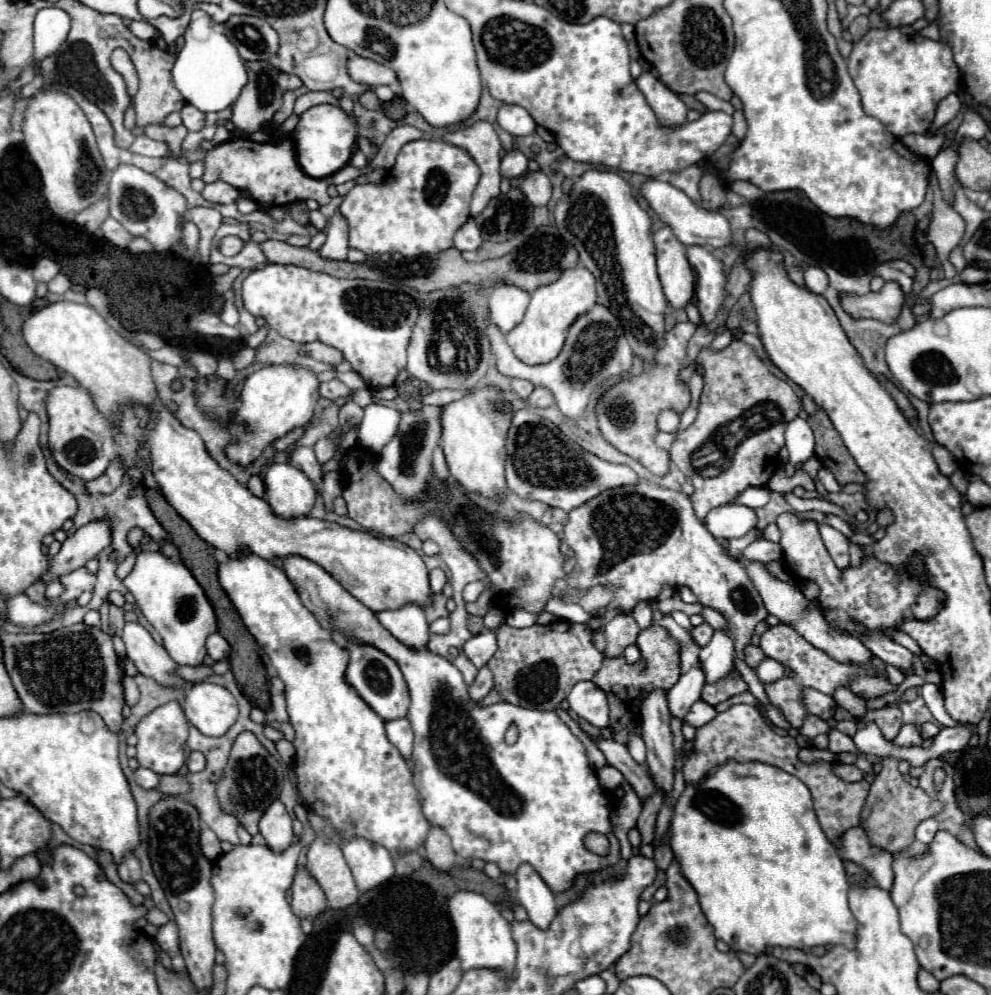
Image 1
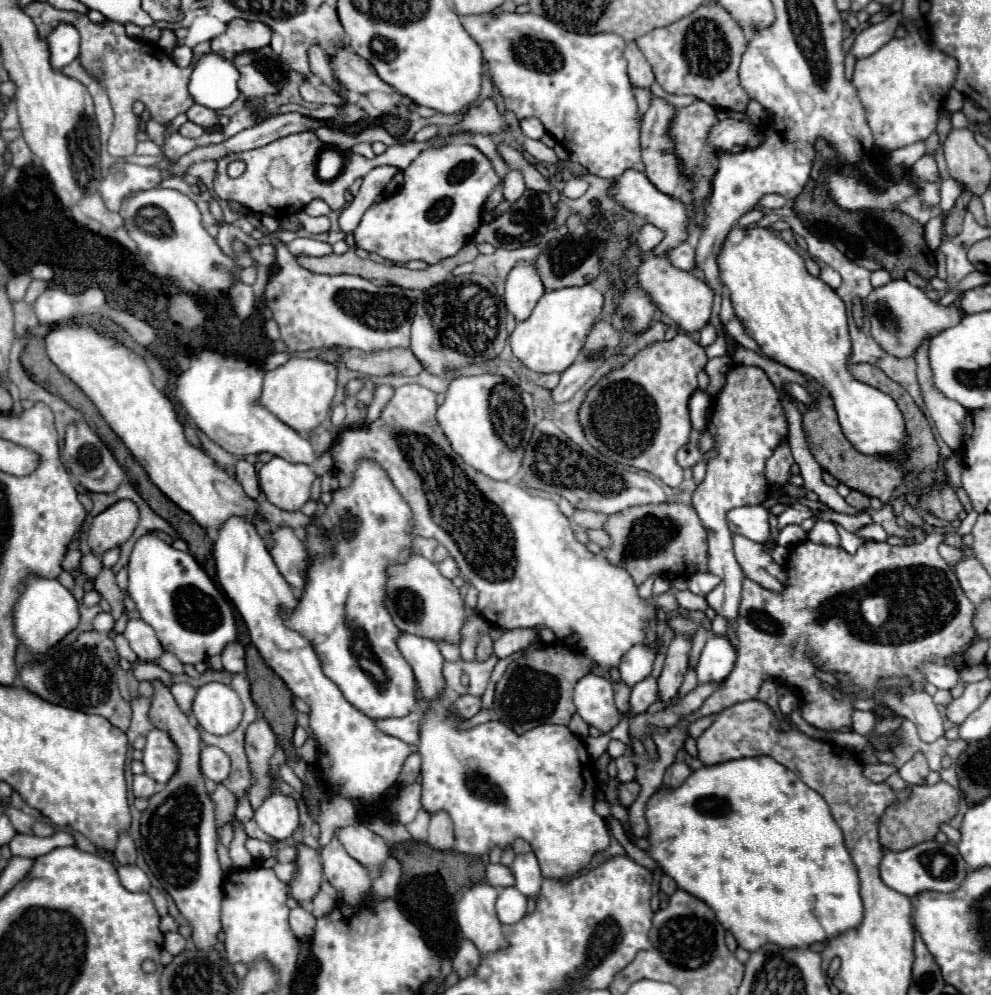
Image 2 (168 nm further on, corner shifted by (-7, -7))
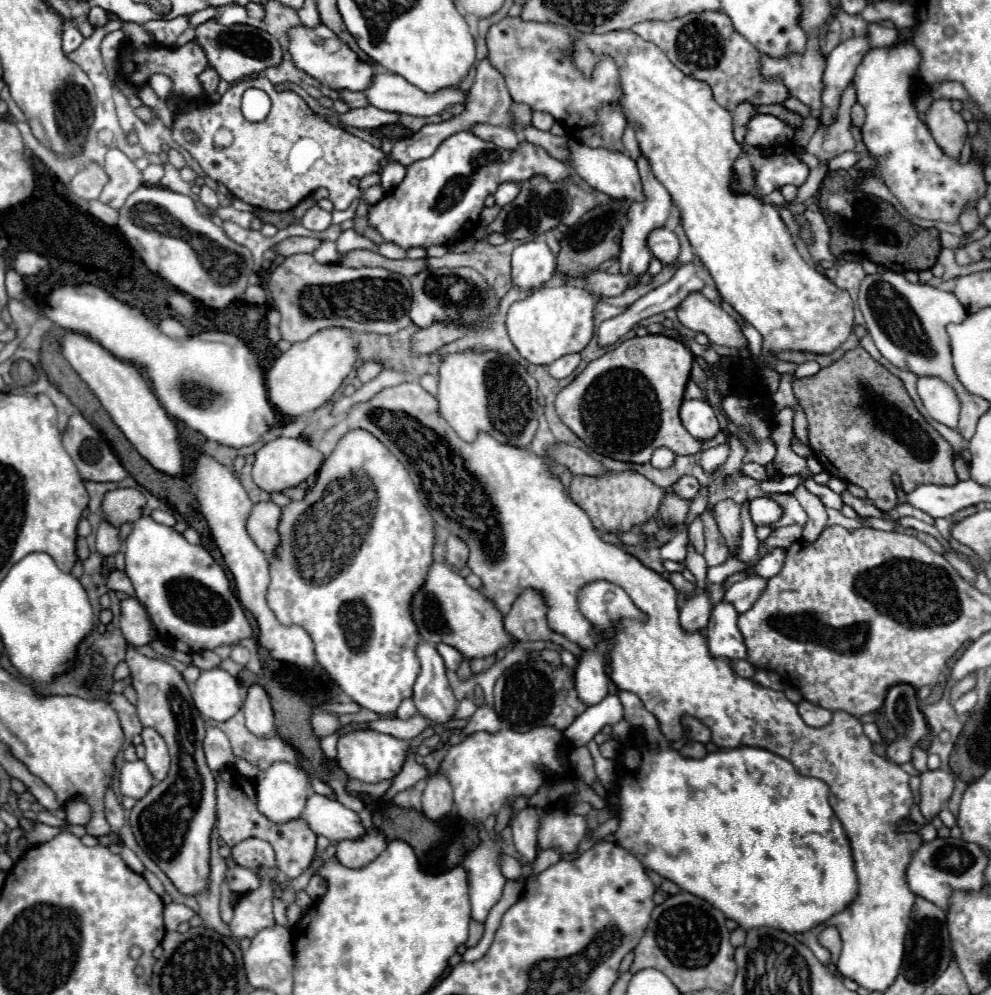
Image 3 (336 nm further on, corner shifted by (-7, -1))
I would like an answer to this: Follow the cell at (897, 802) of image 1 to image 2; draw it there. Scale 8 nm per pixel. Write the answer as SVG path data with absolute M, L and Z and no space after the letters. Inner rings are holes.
M944 781L930 785L930 787L928 785L912 787L912 797L890 805L884 813L884 817L880 819L882 847L892 849L892 851L904 851L904 849L910 849L912 845L932 841L936 837L940 825L948 823L958 813L958 799L960 799L960 793Z

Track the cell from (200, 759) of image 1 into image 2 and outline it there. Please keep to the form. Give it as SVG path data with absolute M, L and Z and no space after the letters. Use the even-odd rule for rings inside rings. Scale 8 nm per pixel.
M204 747L200 755L200 767L206 779L222 783L230 773L230 757L218 747Z

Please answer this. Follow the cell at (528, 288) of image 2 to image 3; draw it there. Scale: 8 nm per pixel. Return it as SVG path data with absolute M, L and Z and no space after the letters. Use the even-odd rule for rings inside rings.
M528 241L512 253L512 285L520 291L540 289L556 271L552 251L544 241Z

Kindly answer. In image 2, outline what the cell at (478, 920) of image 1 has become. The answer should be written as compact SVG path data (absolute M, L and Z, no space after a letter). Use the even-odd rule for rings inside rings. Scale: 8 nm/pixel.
M476 883L464 893L464 897L456 905L456 921L458 921L461 933L480 949L482 955L506 947L506 941L502 937L502 923L498 921L498 915L496 915L496 909L494 909L496 899L498 899L496 887L492 887L488 883Z

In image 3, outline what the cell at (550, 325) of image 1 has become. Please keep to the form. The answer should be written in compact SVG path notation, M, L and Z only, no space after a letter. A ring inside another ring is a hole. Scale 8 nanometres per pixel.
M564 283L560 287L542 287L532 291L526 299L512 303L506 317L508 335L520 355L534 365L550 365L556 359L580 353L594 335L594 307L596 297L584 285Z

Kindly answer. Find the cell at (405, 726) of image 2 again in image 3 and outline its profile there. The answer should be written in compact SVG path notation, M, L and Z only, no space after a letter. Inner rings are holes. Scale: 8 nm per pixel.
M404 699L396 711L398 719L410 719L416 713L416 705L412 703L412 699Z

